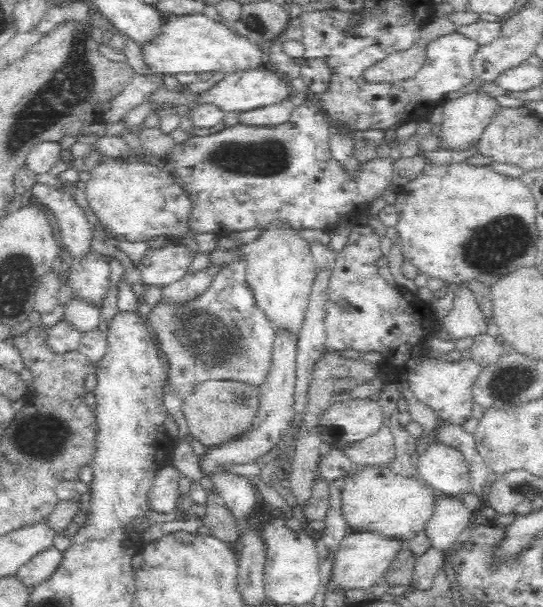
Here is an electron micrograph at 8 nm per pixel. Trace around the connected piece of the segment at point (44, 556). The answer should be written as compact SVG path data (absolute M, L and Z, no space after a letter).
M53 546L38 553L16 571L16 576L23 584L32 588L37 587L57 571L64 558L63 552Z

